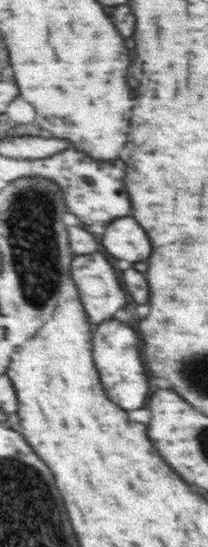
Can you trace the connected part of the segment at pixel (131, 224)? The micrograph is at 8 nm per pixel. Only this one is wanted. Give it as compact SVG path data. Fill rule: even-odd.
M130 216L116 218L112 224L106 226L106 232L102 236L102 246L110 256L128 262L144 262L152 252L148 236Z

